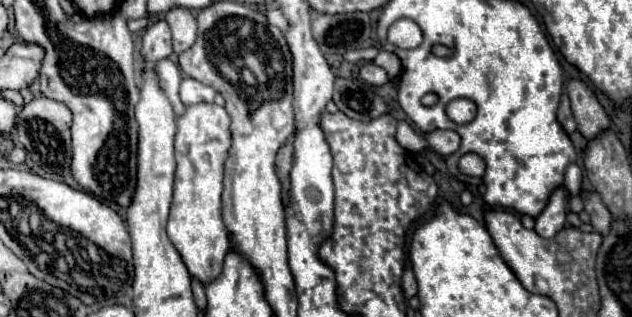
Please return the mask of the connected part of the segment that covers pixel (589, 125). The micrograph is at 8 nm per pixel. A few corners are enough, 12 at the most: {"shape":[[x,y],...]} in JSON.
{"shape":[[583,81],[567,85],[577,129],[595,139],[609,117]]}

